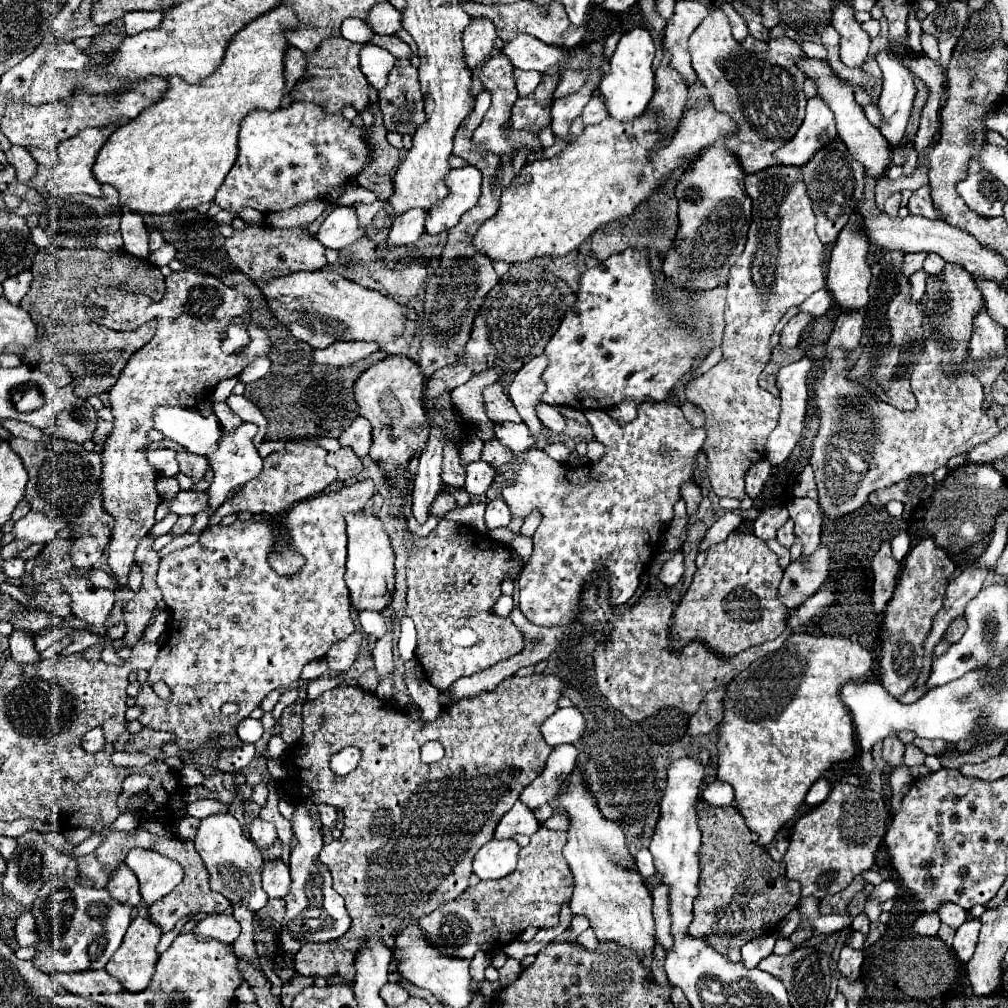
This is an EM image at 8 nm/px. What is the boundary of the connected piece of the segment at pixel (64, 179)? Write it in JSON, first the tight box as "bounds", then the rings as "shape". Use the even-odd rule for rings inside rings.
{"bounds":[48,121,124,197],"shape":[[[116,121],[108,127],[92,127],[92,129],[84,129],[82,133],[78,133],[76,137],[70,137],[66,141],[62,141],[58,145],[58,153],[60,153],[60,161],[56,165],[54,177],[48,181],[48,189],[52,195],[74,195],[74,193],[86,193],[92,197],[102,197],[102,185],[96,181],[92,167],[96,161],[98,151],[102,149],[102,145],[106,143],[106,139],[120,127],[124,125],[124,121]]]}

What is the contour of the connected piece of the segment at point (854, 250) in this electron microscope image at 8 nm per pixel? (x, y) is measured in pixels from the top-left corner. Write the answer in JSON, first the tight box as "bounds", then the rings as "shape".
{"bounds":[826,209,870,311],"shape":[[[856,209],[856,213],[850,217],[850,223],[846,223],[846,227],[840,231],[832,247],[830,265],[828,265],[830,271],[828,271],[828,281],[826,281],[826,287],[834,295],[840,309],[844,311],[856,311],[868,305],[868,285],[870,285],[870,267],[866,263],[868,247],[870,243],[866,235],[862,235],[862,215]]]}

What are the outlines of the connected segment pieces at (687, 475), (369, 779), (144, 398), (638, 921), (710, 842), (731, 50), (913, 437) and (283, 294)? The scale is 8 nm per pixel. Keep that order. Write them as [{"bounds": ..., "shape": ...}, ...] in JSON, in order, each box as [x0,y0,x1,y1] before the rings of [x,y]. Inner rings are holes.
[{"bounds":[502,401,706,627],"shape":[[[646,401],[638,405],[636,419],[626,425],[618,425],[606,411],[600,409],[588,409],[584,415],[594,427],[596,441],[606,447],[606,453],[596,463],[570,469],[548,457],[542,449],[528,449],[522,455],[514,485],[508,485],[502,491],[502,497],[514,517],[526,519],[532,511],[542,515],[542,521],[534,533],[534,553],[518,579],[520,611],[534,625],[556,627],[576,623],[582,609],[580,601],[584,587],[592,581],[594,573],[602,569],[608,573],[610,603],[622,605],[634,595],[650,557],[658,551],[662,535],[666,533],[668,523],[674,519],[674,505],[680,499],[680,487],[692,479],[694,457],[706,439],[706,431],[694,429],[686,421],[682,409],[670,401]]]},{"bounds":[276,675,566,983],"shape":[[[514,675],[504,679],[494,691],[480,693],[470,699],[454,699],[442,705],[436,721],[428,725],[420,717],[412,719],[402,709],[390,707],[390,701],[382,701],[360,687],[336,687],[318,695],[314,701],[304,701],[304,733],[300,741],[286,749],[286,757],[282,759],[286,775],[276,781],[276,787],[294,803],[306,803],[314,817],[320,817],[320,803],[342,809],[342,837],[340,841],[324,845],[318,859],[330,869],[334,889],[344,895],[352,925],[338,941],[306,943],[294,959],[296,973],[324,979],[338,977],[344,983],[352,983],[354,957],[366,935],[380,933],[384,943],[390,947],[394,943],[394,935],[412,919],[428,915],[440,903],[452,901],[466,891],[474,855],[494,837],[494,829],[502,815],[512,809],[522,789],[542,773],[546,759],[550,757],[552,747],[542,739],[540,725],[558,709],[558,699],[564,689],[566,685],[556,675]],[[320,717],[326,719],[324,725],[318,723]],[[426,741],[442,743],[444,757],[438,763],[420,763],[420,747]],[[344,747],[358,747],[362,757],[352,773],[340,777],[330,769],[330,757]]]},{"bounds":[100,269,272,589],"shape":[[[194,269],[172,271],[166,277],[166,293],[162,301],[150,311],[158,321],[154,339],[128,359],[120,379],[110,389],[114,429],[102,451],[100,493],[104,511],[114,519],[108,543],[108,565],[118,589],[126,587],[134,563],[134,549],[156,523],[154,513],[160,505],[160,495],[156,491],[156,479],[160,475],[146,459],[146,449],[150,445],[148,431],[154,429],[154,407],[194,407],[210,399],[214,387],[222,379],[240,375],[254,357],[268,357],[272,343],[268,333],[260,327],[254,327],[250,343],[240,353],[226,355],[220,349],[230,321],[234,317],[244,317],[246,313],[250,313],[248,299],[236,289],[226,287],[216,277]]]},{"bounds":[558,771,656,969],"shape":[[[574,771],[570,775],[570,785],[564,793],[560,793],[558,803],[572,819],[568,829],[568,843],[564,847],[564,857],[576,879],[574,897],[570,901],[572,913],[584,915],[590,921],[598,941],[614,941],[622,947],[634,949],[640,963],[650,969],[652,951],[656,945],[652,897],[646,891],[638,873],[610,861],[610,857],[614,855],[630,857],[620,825],[600,815],[594,797],[582,781],[580,771]]]},{"bounds":[690,803,800,961],"shape":[[[698,803],[698,825],[702,829],[702,847],[698,851],[702,871],[698,879],[698,897],[694,899],[694,919],[690,935],[706,939],[710,947],[740,961],[740,947],[760,935],[772,935],[778,923],[798,905],[800,885],[784,877],[784,863],[772,861],[756,839],[748,839],[748,827],[742,815],[732,807],[708,807]]]},{"bounds":[690,9,806,173],"shape":[[[714,9],[690,35],[690,55],[692,67],[708,89],[714,107],[726,111],[740,125],[738,133],[726,137],[726,147],[740,159],[742,169],[756,173],[776,165],[774,151],[796,135],[806,109],[802,91],[806,77],[796,65],[796,59],[804,57],[802,45],[790,37],[782,37],[772,39],[764,53],[746,51],[732,37],[728,17],[722,9]]]},{"bounds":[810,335,1000,517],"shape":[[[930,335],[925,341],[924,351],[912,373],[912,391],[918,399],[918,407],[914,411],[898,411],[896,407],[886,405],[886,401],[878,399],[862,383],[850,379],[852,367],[846,361],[846,351],[842,351],[840,347],[830,351],[828,371],[822,371],[814,379],[814,399],[820,409],[820,429],[814,437],[810,457],[810,465],[814,467],[820,493],[818,503],[826,517],[842,517],[848,511],[862,507],[872,491],[890,487],[910,475],[930,475],[938,467],[944,467],[950,457],[962,455],[974,445],[984,443],[1000,433],[996,419],[988,417],[984,411],[984,395],[980,381],[972,375],[962,375],[962,371],[946,373],[946,351],[946,344],[938,341],[934,335]]]},{"bounds":[256,271,408,349],"shape":[[[300,271],[278,279],[256,281],[256,285],[264,293],[270,311],[292,331],[296,339],[306,341],[314,349],[324,349],[336,341],[388,343],[406,331],[408,307],[380,291],[364,289],[334,271]]]}]

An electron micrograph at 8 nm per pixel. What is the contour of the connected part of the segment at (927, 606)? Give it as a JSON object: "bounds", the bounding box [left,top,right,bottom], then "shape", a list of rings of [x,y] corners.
{"bounds":[876,537,954,697],"shape":[[[930,537],[922,539],[906,555],[902,563],[902,571],[900,571],[894,595],[890,597],[884,609],[884,621],[882,621],[882,633],[880,633],[882,649],[880,649],[878,669],[876,669],[880,683],[884,683],[886,691],[894,697],[914,687],[918,679],[922,659],[924,659],[924,639],[930,633],[934,615],[942,607],[952,573],[954,573],[952,559]]]}

